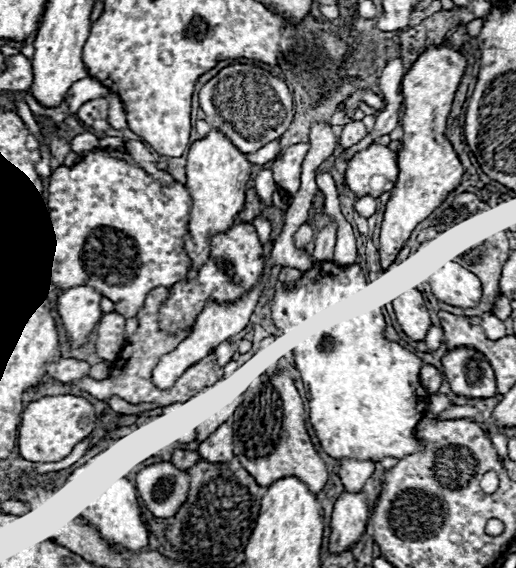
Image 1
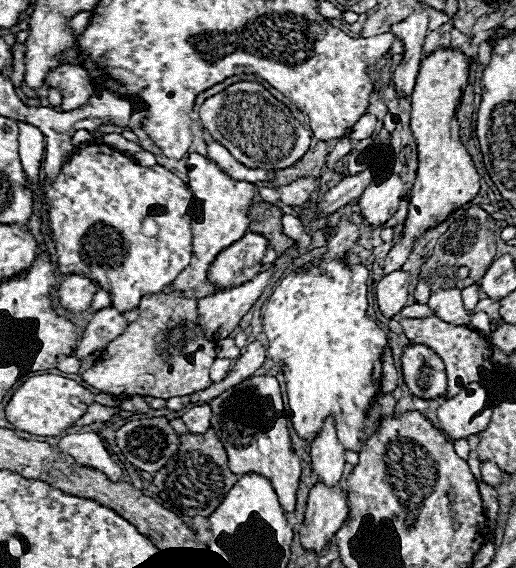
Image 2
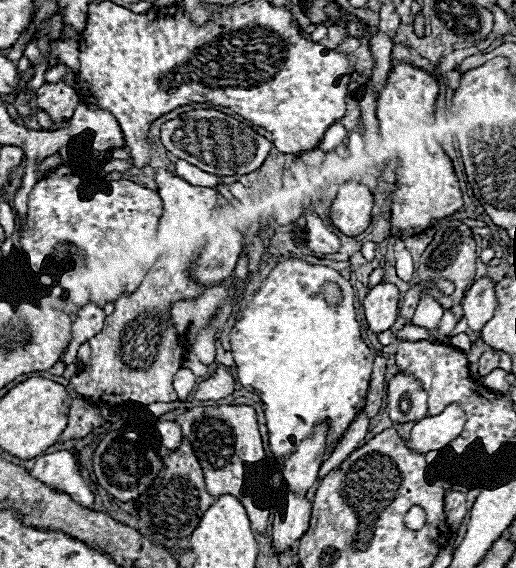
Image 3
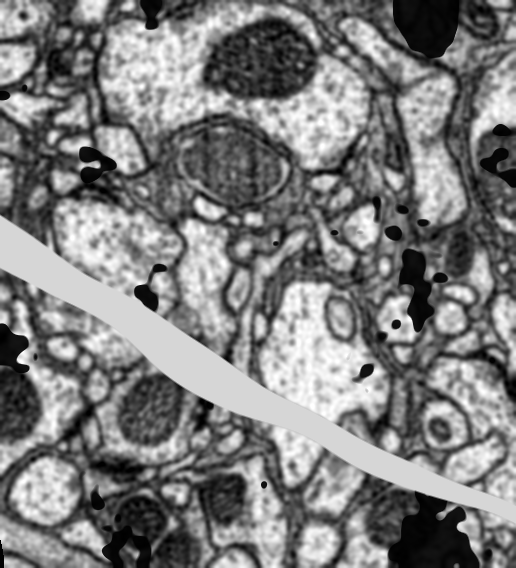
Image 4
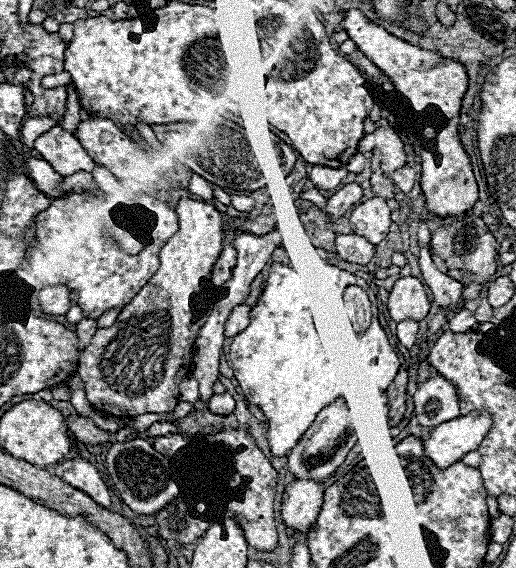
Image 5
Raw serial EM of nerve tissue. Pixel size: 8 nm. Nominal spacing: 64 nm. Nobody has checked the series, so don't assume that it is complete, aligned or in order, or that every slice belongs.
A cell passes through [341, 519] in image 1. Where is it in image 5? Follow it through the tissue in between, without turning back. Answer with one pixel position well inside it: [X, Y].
[302, 502]

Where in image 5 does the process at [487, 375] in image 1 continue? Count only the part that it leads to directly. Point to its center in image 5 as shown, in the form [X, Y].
[436, 400]

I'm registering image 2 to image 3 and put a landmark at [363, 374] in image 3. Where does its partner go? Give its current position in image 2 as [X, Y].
[373, 347]

